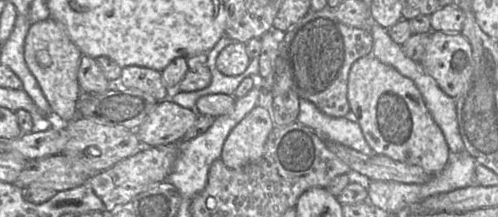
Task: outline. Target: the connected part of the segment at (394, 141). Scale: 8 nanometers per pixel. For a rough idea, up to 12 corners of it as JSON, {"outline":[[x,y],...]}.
{"outline":[[372,54],[348,75],[375,154],[431,176],[451,152],[415,83]]}

